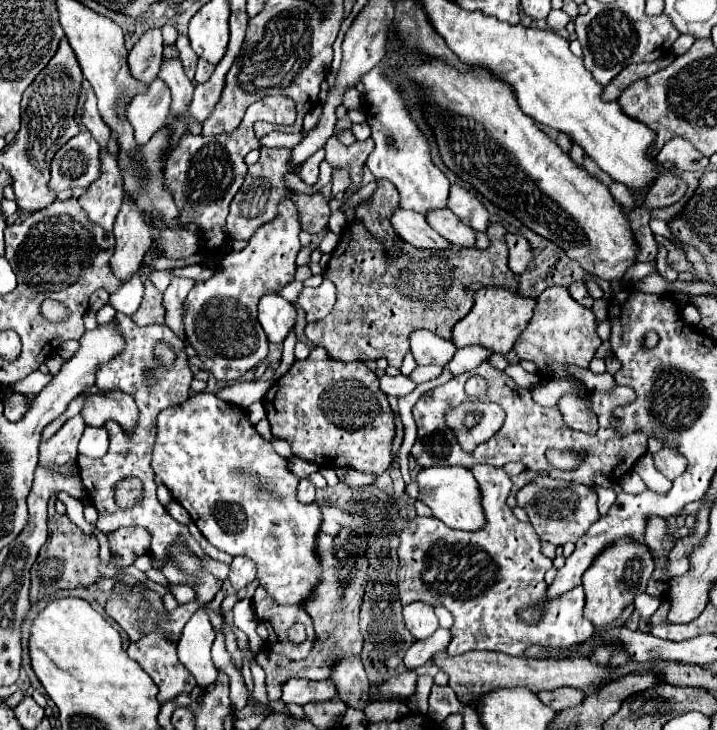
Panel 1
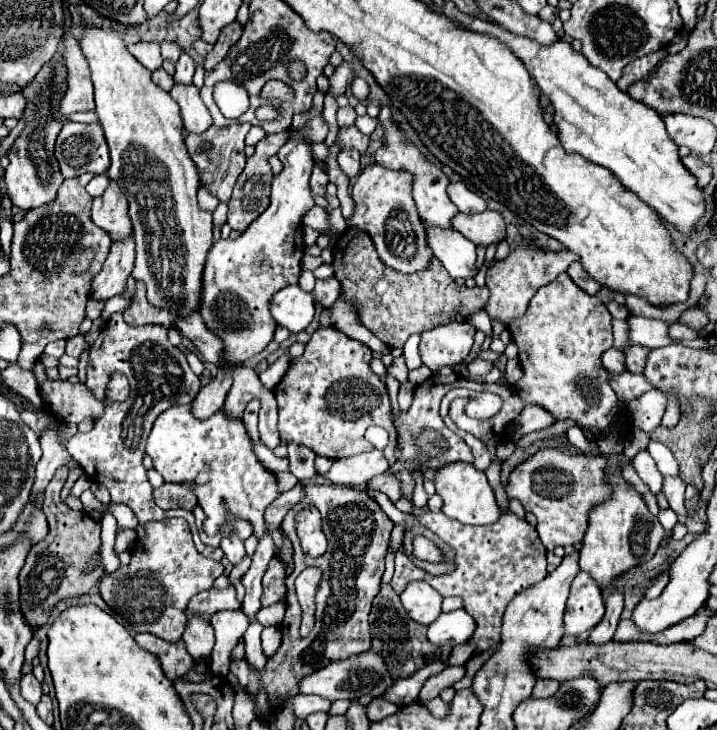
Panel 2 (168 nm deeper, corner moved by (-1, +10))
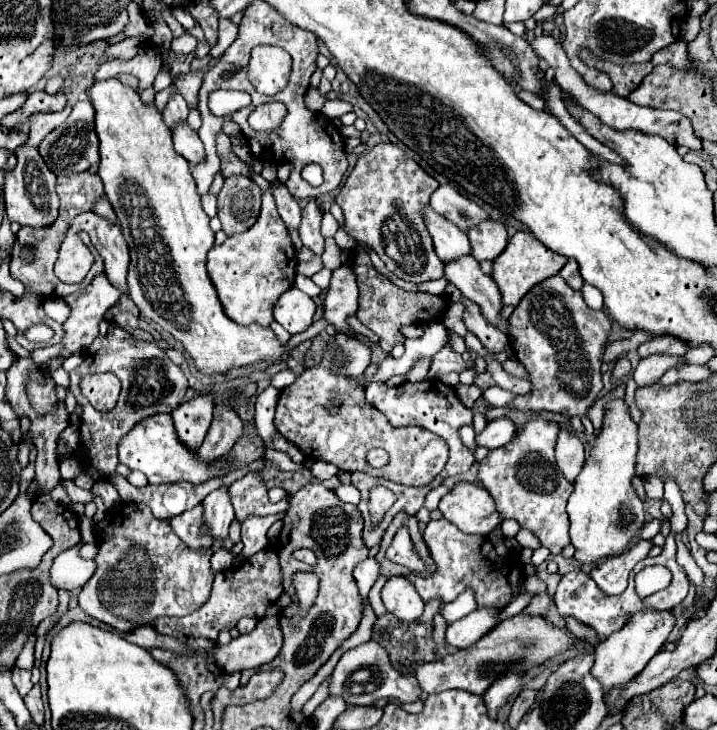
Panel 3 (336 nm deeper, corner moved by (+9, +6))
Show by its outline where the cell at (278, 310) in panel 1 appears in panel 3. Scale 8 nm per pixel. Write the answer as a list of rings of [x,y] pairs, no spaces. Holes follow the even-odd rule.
[[[290,287],[280,295],[280,299],[274,305],[274,319],[288,331],[288,333],[300,333],[304,331],[314,317],[316,305],[314,301],[302,293],[296,287]]]

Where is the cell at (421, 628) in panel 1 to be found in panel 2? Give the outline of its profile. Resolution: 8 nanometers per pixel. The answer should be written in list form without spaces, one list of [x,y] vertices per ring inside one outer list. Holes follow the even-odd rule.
[[[412,581],[400,593],[400,599],[402,599],[402,605],[408,611],[408,615],[420,625],[430,625],[440,615],[442,597],[428,583]]]

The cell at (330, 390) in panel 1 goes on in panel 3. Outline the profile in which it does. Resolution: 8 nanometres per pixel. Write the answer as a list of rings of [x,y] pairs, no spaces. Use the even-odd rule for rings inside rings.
[[[338,347],[326,349],[318,365],[304,369],[292,385],[282,389],[274,417],[276,431],[294,443],[306,459],[322,459],[342,471],[362,471],[402,485],[428,485],[444,469],[448,461],[448,445],[426,429],[388,425],[388,419],[366,401],[364,387],[358,381],[334,373],[332,361],[338,357]],[[372,447],[388,451],[388,465],[374,469],[366,463],[366,453]]]

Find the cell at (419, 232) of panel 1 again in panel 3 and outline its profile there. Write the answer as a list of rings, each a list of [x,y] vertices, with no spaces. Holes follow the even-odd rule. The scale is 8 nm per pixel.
[[[464,255],[452,261],[444,263],[444,277],[456,285],[460,289],[460,293],[474,301],[482,315],[496,325],[498,329],[502,329],[506,333],[506,321],[498,319],[498,313],[502,309],[502,301],[500,301],[500,291],[496,289],[496,283],[482,273],[478,261],[472,255]]]

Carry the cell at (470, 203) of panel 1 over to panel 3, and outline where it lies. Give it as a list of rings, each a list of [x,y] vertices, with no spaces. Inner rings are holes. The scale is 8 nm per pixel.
[[[440,185],[430,199],[430,205],[436,213],[448,217],[452,223],[456,223],[462,231],[470,229],[482,219],[488,219],[486,211],[480,209],[474,201],[462,197],[452,185]]]

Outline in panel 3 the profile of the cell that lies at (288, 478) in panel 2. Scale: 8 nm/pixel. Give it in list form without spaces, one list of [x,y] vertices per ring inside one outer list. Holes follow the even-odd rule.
[[[254,471],[244,475],[240,481],[231,484],[228,487],[231,503],[234,511],[236,511],[236,519],[242,523],[246,521],[250,515],[258,515],[258,517],[266,517],[266,515],[276,515],[282,513],[288,503],[276,503],[272,505],[268,501],[268,487],[264,483],[262,473]]]

